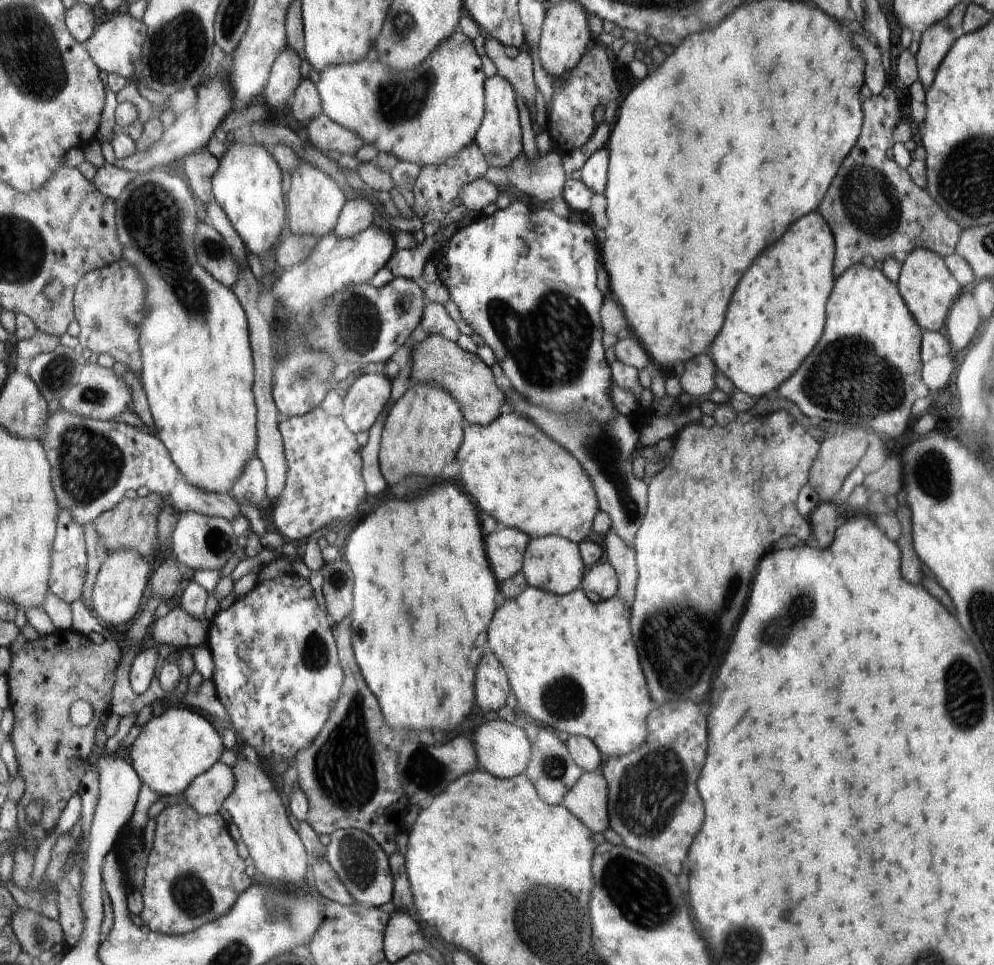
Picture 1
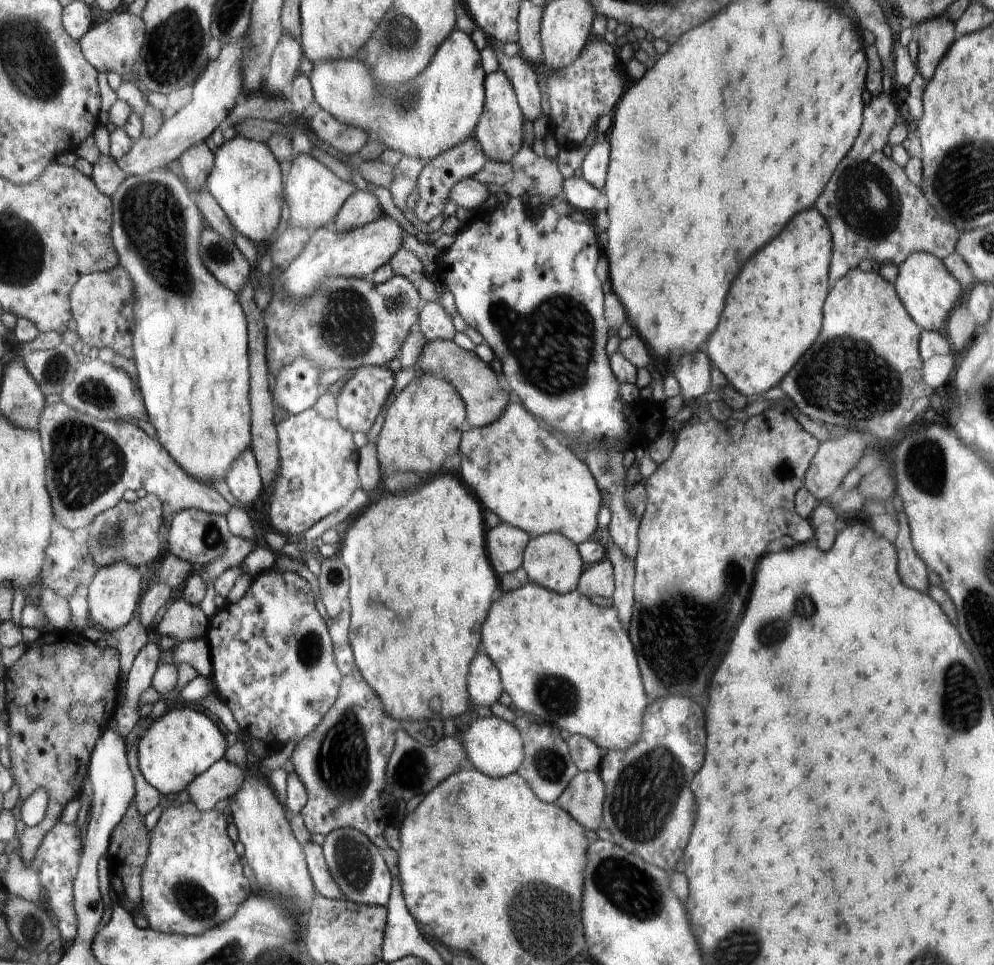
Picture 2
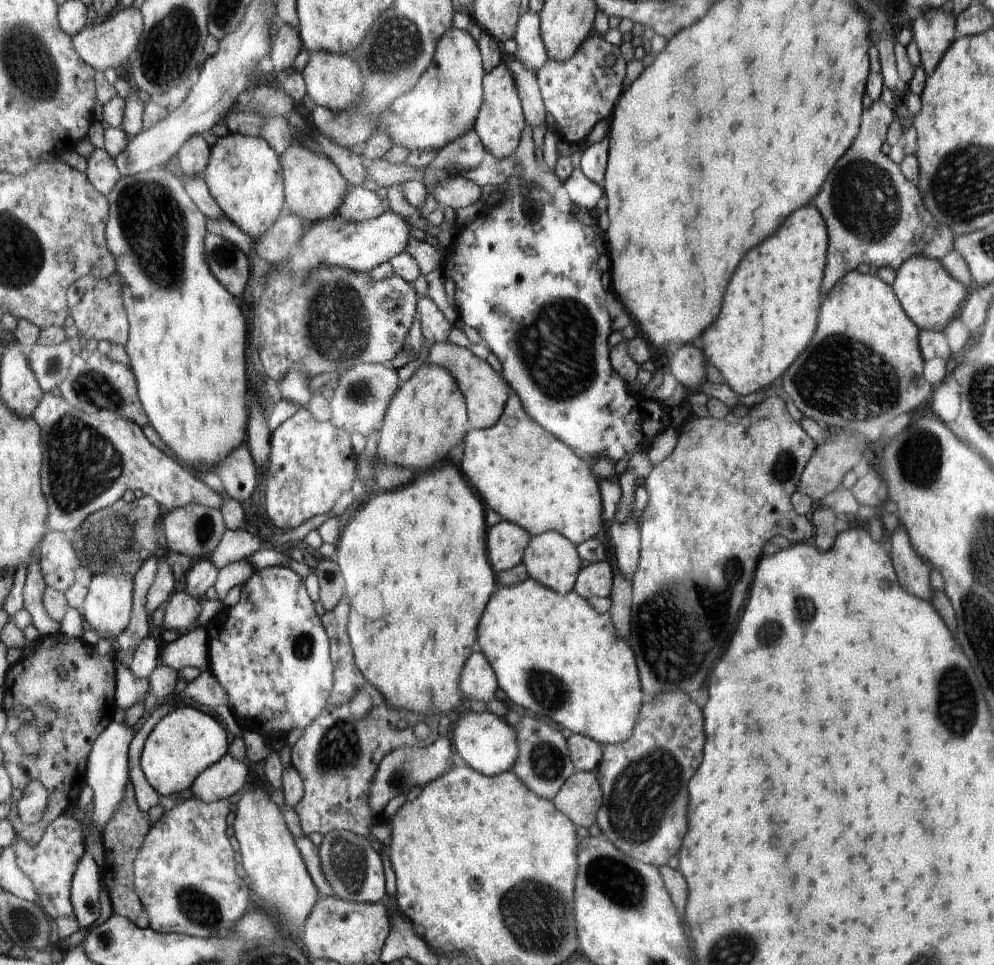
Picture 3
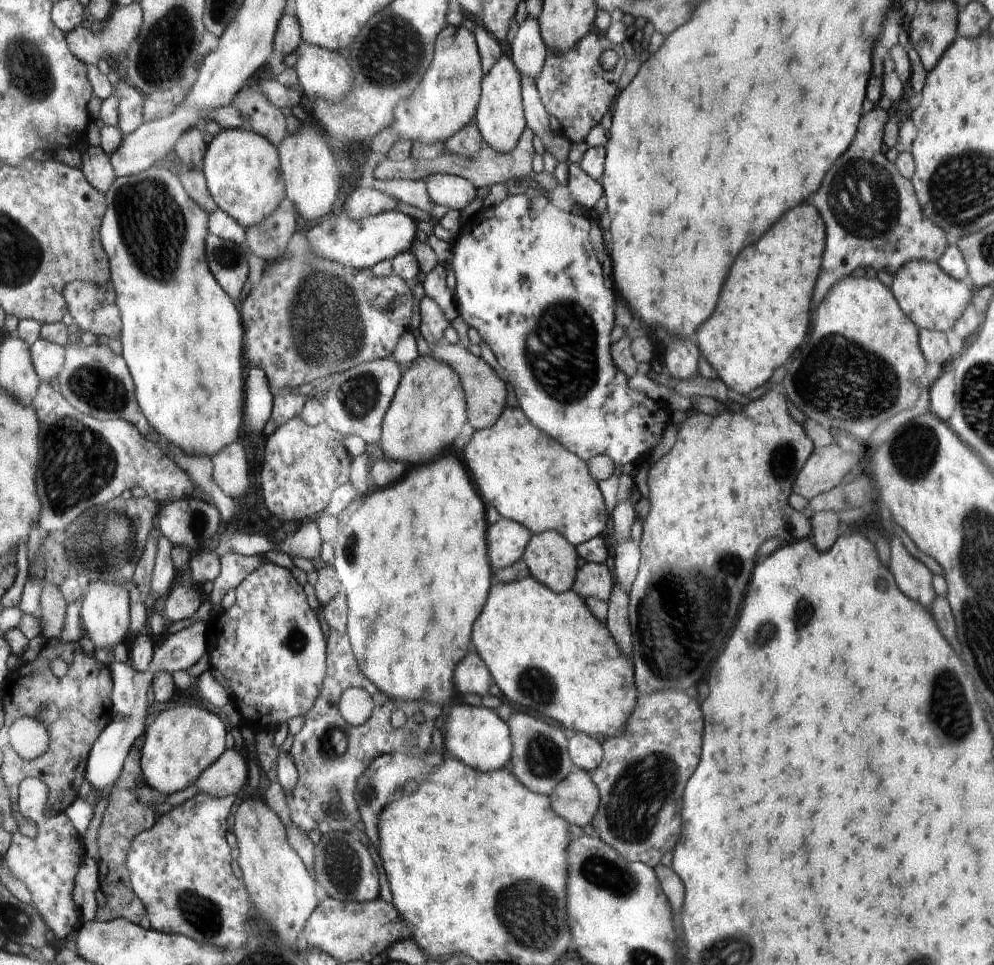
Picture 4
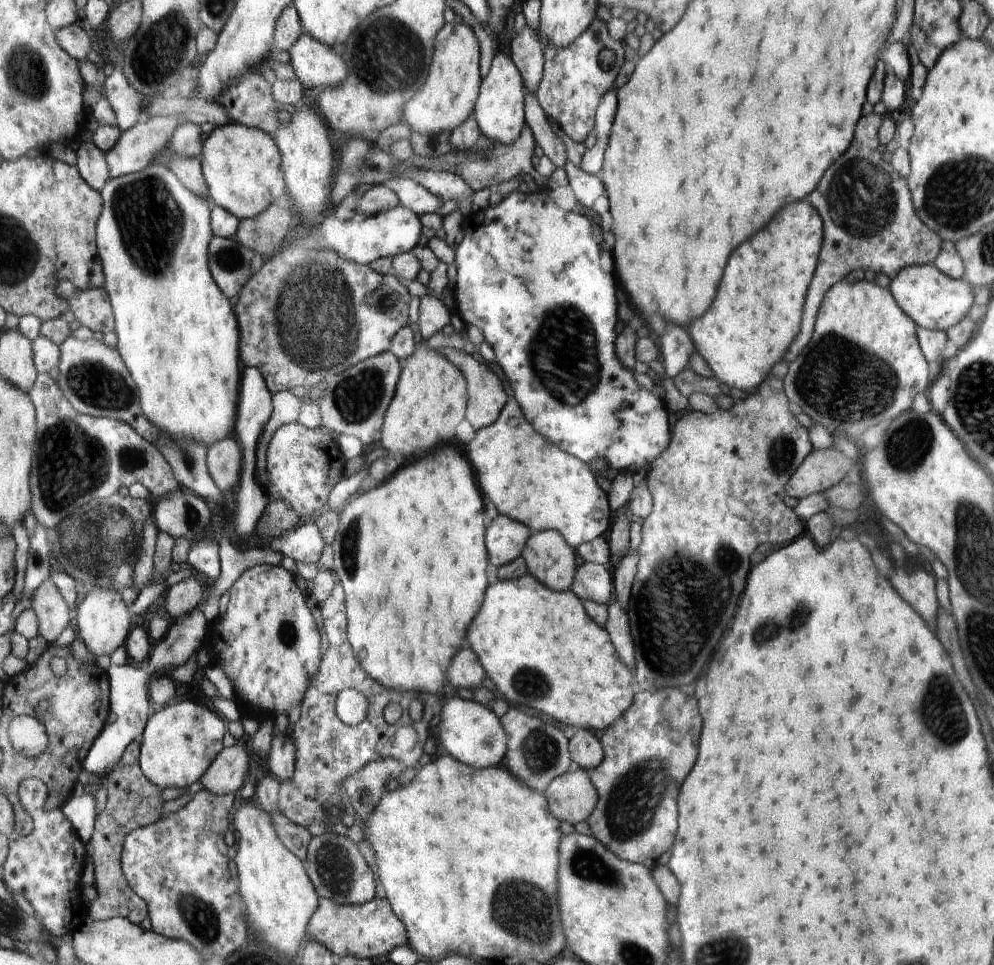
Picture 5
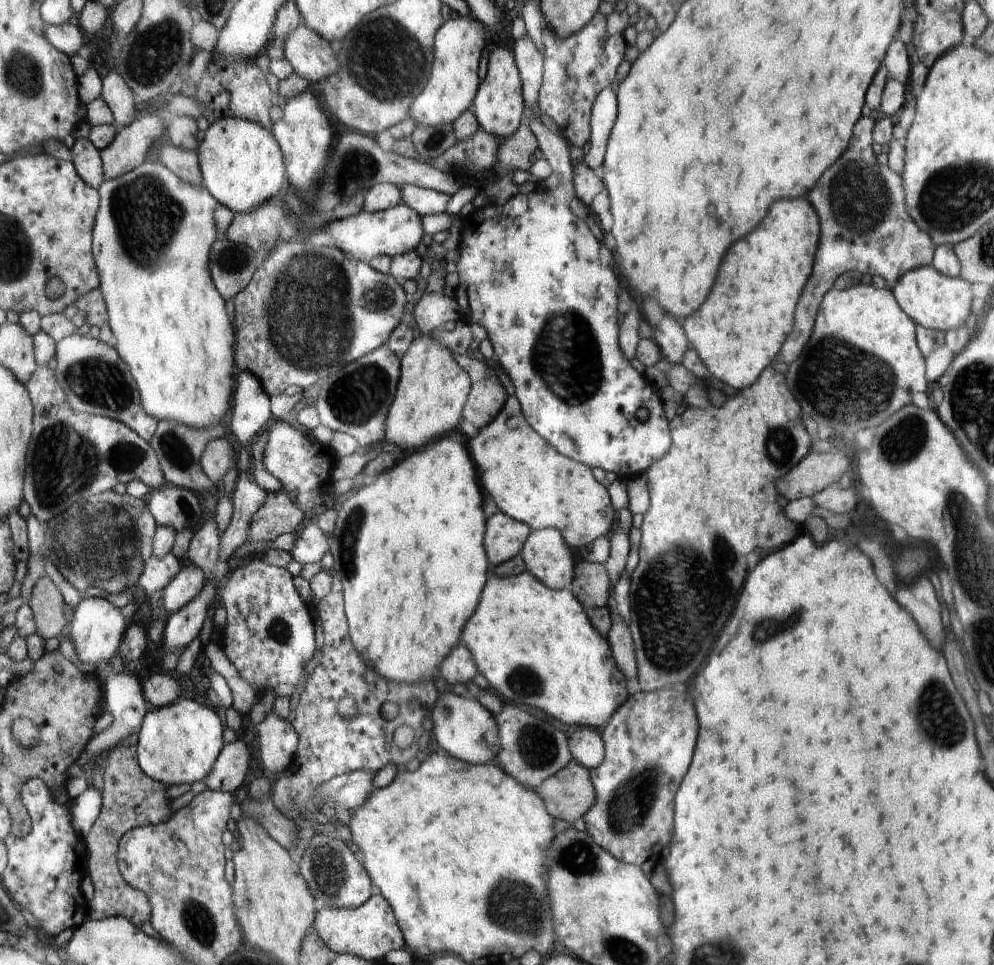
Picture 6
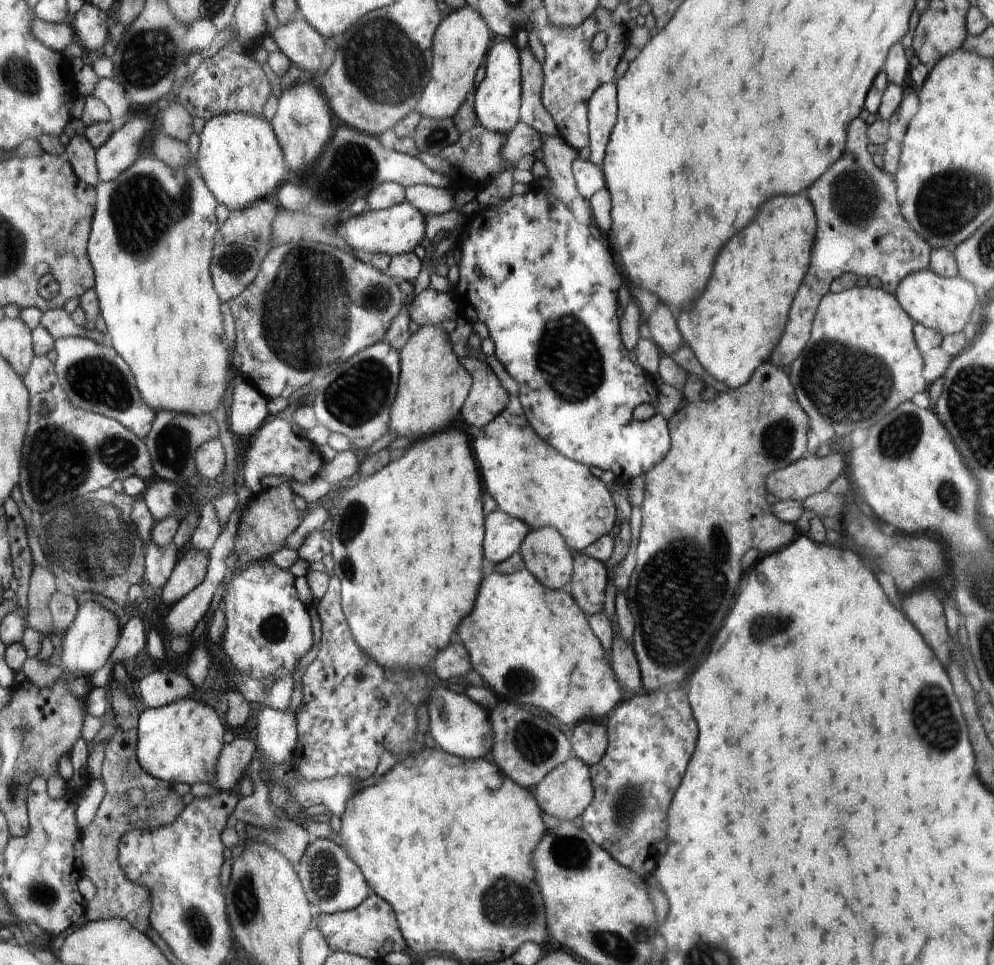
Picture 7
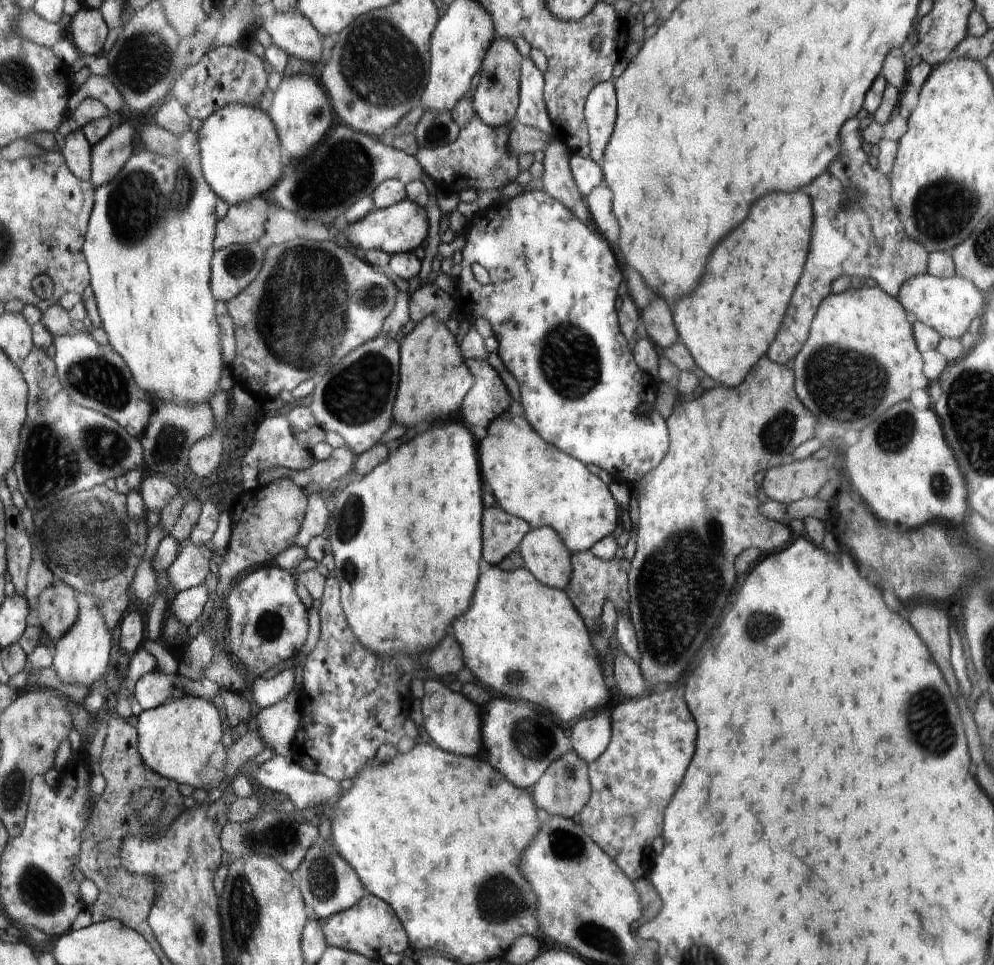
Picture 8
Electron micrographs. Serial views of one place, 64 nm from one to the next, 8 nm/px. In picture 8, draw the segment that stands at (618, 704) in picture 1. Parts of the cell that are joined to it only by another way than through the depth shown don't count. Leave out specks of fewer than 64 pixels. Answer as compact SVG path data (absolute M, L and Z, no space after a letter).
M496 566L488 568L484 578L480 578L480 590L476 590L472 610L468 610L468 614L464 614L464 618L460 618L454 626L460 646L464 646L464 662L468 662L466 668L470 668L488 688L556 712L556 716L564 722L572 722L588 712L600 711L600 708L610 708L606 704L613 700L612 690L604 680L602 664L596 647L592 646L592 638L588 642L588 630L572 604L566 591L540 584L524 568L514 572L504 572Z

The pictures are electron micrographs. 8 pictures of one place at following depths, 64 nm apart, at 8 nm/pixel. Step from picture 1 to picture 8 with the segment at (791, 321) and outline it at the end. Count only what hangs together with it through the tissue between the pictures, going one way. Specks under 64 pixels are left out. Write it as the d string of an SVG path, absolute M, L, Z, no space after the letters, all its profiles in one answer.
M774 192L774 198L772 194L768 194L768 198L760 198L760 202L752 206L748 222L744 222L744 226L738 226L732 234L728 234L728 238L724 238L724 242L720 242L720 246L716 246L716 250L712 252L712 262L708 262L708 274L704 274L700 290L676 302L675 324L676 330L680 330L680 340L686 344L696 364L710 378L734 388L748 376L750 368L762 358L762 354L766 354L770 342L776 338L776 332L782 324L784 312L790 304L798 278L804 272L804 262L808 256L812 236L812 222L811 199L806 198L802 192L792 192L790 200L782 192Z

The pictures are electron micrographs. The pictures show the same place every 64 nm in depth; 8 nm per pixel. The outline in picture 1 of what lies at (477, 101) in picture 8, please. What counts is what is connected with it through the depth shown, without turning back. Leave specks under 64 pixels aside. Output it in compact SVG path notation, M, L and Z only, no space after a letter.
M498 74L487 78L486 84L486 116L475 134L476 146L484 155L489 166L507 167L516 156L522 154L523 132L520 132L519 106L517 94L511 82Z

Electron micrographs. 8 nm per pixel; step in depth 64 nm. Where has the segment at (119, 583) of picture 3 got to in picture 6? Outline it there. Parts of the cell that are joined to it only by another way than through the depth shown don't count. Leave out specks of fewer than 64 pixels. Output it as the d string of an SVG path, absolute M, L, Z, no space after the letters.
M100 594L87 596L87 599L84 599L77 609L72 609L68 604L67 607L71 618L68 636L75 643L81 666L96 669L98 664L102 664L104 660L110 662L110 658L118 654L124 642L124 636L131 624L130 618L122 614L120 607L114 606L110 600L101 597Z

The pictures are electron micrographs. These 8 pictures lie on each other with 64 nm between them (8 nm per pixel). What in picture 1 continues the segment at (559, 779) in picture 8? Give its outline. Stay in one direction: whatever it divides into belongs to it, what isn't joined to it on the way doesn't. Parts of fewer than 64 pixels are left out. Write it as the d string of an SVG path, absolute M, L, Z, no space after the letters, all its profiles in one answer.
M598 771L583 772L561 804L593 833L603 833L610 826L608 787L607 779Z

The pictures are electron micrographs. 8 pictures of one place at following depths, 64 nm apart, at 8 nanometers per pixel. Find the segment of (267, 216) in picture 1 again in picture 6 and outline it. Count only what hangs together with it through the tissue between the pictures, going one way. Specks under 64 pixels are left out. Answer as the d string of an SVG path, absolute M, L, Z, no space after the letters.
M220 118L211 123L202 134L200 164L205 184L212 194L235 213L248 213L252 206L266 202L272 196L280 197L292 186L288 182L284 152L278 148L270 127L244 118Z

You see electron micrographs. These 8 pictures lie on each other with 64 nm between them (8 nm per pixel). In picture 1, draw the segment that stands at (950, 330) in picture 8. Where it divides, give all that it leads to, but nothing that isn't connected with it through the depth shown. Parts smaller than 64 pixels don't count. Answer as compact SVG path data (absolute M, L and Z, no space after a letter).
M918 248L902 263L897 282L898 290L914 317L914 320L927 331L938 331L946 322L950 307L960 294L958 279L947 264L933 251Z

